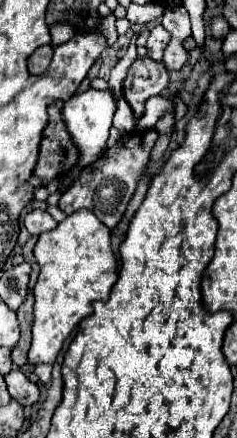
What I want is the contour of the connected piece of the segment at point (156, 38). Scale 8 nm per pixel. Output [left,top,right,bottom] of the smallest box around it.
[145,25,171,61]

